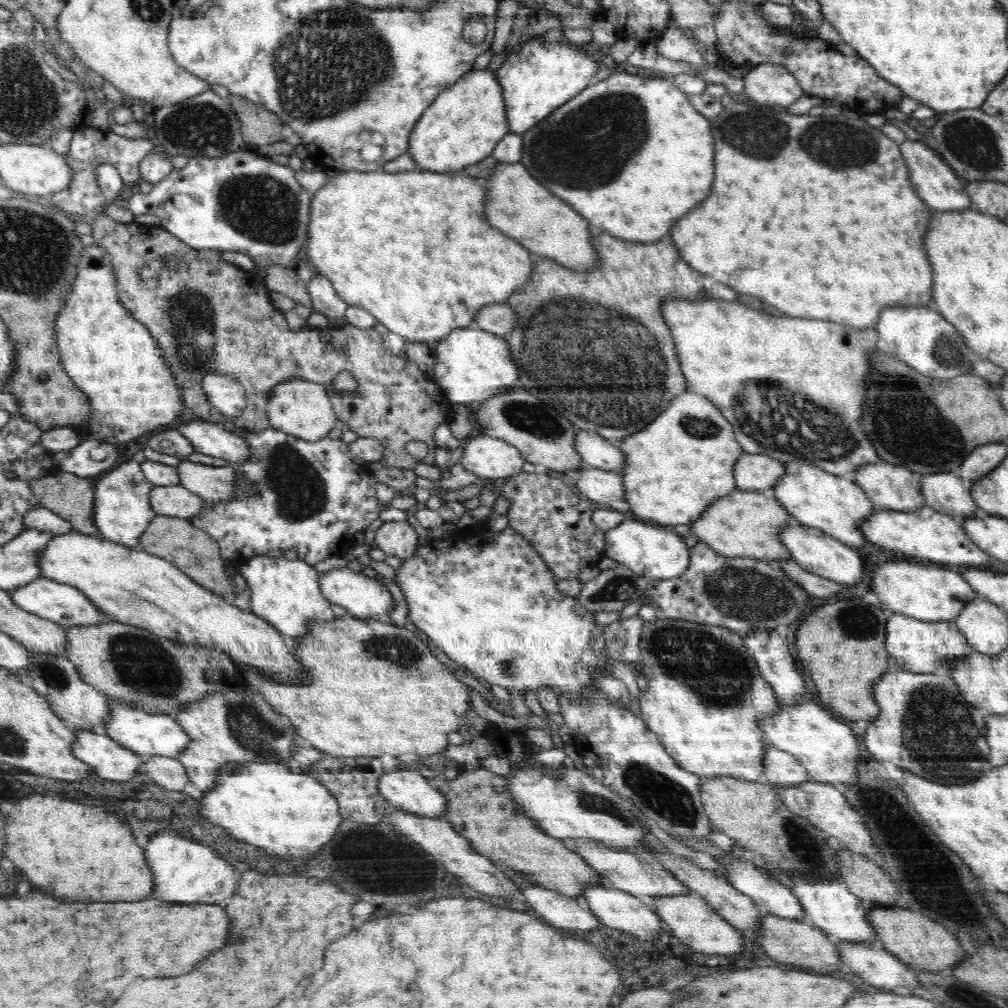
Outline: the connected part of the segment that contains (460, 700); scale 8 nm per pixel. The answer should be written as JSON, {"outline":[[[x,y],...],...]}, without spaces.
{"outline":[[[347,615],[342,618],[335,618],[331,621],[312,622],[308,626],[308,634],[304,634],[302,638],[296,638],[296,648],[292,648],[292,653],[296,655],[298,661],[302,663],[302,667],[306,669],[308,677],[311,679],[310,683],[280,683],[274,679],[270,679],[260,669],[248,666],[246,668],[246,677],[250,690],[260,694],[268,701],[270,708],[275,713],[288,717],[290,723],[294,725],[296,734],[300,735],[306,740],[310,740],[314,744],[316,751],[322,751],[334,757],[380,757],[382,755],[390,754],[396,758],[410,757],[410,754],[416,756],[430,756],[438,754],[442,750],[446,750],[448,746],[448,732],[458,732],[459,730],[468,730],[468,717],[466,712],[472,708],[472,701],[470,701],[469,686],[462,683],[454,675],[454,672],[440,662],[438,658],[426,647],[426,644],[420,639],[417,633],[406,629],[405,627],[398,627],[396,625],[384,624],[380,621],[372,619],[358,619],[352,615]]]}

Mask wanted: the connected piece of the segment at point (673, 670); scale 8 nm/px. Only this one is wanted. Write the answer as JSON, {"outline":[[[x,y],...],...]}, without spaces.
{"outline":[[[659,617],[655,622],[648,622],[642,632],[640,632],[640,657],[642,657],[641,665],[643,667],[643,673],[648,682],[648,692],[641,694],[638,697],[638,701],[635,702],[635,707],[639,709],[639,716],[643,719],[648,729],[658,735],[660,742],[664,745],[666,752],[672,756],[672,758],[682,768],[697,774],[702,779],[706,778],[718,778],[718,777],[732,777],[740,779],[741,781],[756,782],[759,780],[764,772],[764,752],[770,745],[764,736],[764,731],[758,726],[758,722],[766,716],[772,716],[776,714],[776,710],[780,710],[781,704],[776,698],[775,691],[772,689],[768,681],[765,681],[760,675],[758,665],[752,655],[748,653],[746,645],[740,640],[742,634],[733,630],[726,630],[721,626],[704,625],[700,623],[692,623],[684,620],[666,620],[666,618]]]}

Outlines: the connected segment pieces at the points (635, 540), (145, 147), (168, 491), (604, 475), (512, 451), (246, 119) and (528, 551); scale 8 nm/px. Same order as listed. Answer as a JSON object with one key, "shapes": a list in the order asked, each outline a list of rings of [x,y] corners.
{"shapes":[[[[626,520],[616,528],[605,531],[604,544],[605,557],[628,566],[629,570],[638,576],[643,576],[647,582],[652,579],[680,577],[685,574],[684,572],[690,565],[690,550],[684,537],[672,530],[664,530],[660,526],[644,524],[638,520],[634,520],[634,522]]],[[[91,127],[78,130],[74,133],[70,142],[68,154],[64,159],[74,169],[72,182],[64,190],[50,195],[50,199],[56,206],[60,206],[64,212],[80,214],[78,218],[90,218],[100,212],[106,204],[105,196],[96,182],[95,168],[110,164],[116,167],[123,177],[124,183],[134,184],[140,182],[140,161],[144,156],[154,152],[154,144],[149,139],[125,138],[112,132],[104,132]]],[[[170,485],[154,487],[150,492],[150,507],[157,515],[166,515],[189,520],[192,516],[198,516],[206,508],[210,508],[212,502],[190,492],[184,486]]],[[[583,467],[576,481],[582,496],[594,503],[610,504],[624,500],[624,479],[616,471]]],[[[491,436],[464,440],[454,461],[481,478],[506,478],[522,472],[525,460],[516,447]]],[[[230,95],[228,100],[235,110],[236,117],[240,119],[242,130],[246,133],[247,148],[249,145],[255,145],[257,148],[260,145],[284,141],[281,132],[285,124],[278,115],[243,97]]],[[[479,523],[476,528],[455,528],[448,537],[426,538],[426,541],[428,541],[428,544],[426,544],[426,558],[420,558],[420,554],[414,554],[411,558],[404,560],[400,568],[396,569],[395,582],[404,593],[408,605],[408,615],[416,626],[416,630],[419,629],[424,632],[435,646],[441,648],[454,662],[470,672],[476,679],[481,678],[490,682],[490,684],[498,684],[509,692],[518,692],[524,696],[525,693],[536,693],[539,689],[548,688],[557,692],[558,695],[568,695],[571,698],[582,698],[585,695],[594,695],[597,692],[598,689],[592,680],[596,680],[596,676],[600,676],[600,674],[603,674],[603,676],[610,675],[606,669],[606,662],[610,660],[610,655],[606,651],[604,635],[602,635],[604,626],[596,624],[595,615],[582,607],[576,601],[576,597],[568,597],[558,593],[557,579],[554,577],[552,570],[524,535],[514,531],[509,526],[498,533],[494,533],[490,531],[485,523]]]]}

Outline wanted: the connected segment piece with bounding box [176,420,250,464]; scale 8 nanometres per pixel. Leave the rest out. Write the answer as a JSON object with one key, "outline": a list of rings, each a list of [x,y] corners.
{"outline":[[[196,422],[181,424],[176,430],[188,438],[196,452],[222,458],[230,464],[246,462],[250,458],[250,445],[244,437],[226,431],[220,422]]]}

